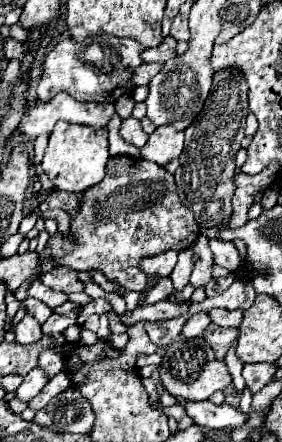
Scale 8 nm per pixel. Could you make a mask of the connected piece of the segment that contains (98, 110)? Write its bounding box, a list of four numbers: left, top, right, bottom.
[18,93,112,137]

